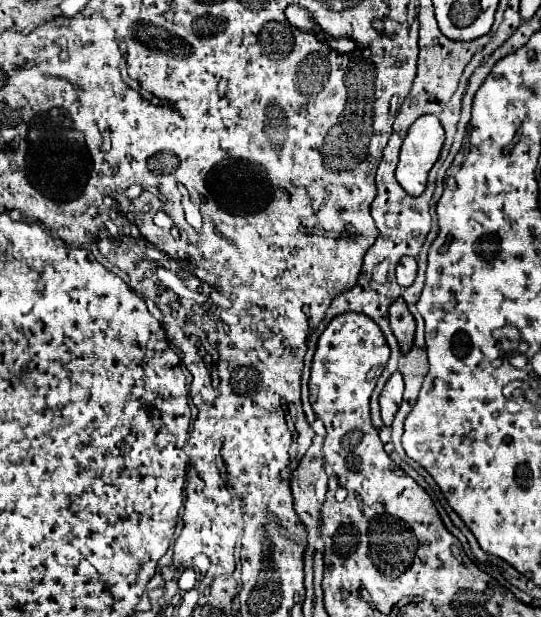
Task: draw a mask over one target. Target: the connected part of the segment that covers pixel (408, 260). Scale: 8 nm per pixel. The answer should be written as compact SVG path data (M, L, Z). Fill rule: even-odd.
M403 257L397 265L397 283L401 287L409 287L417 275L417 261L415 257Z

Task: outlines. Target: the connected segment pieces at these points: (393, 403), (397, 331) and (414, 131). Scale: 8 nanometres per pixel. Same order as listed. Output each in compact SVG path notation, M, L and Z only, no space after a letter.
M393 373L391 379L387 381L387 385L383 387L383 393L379 397L379 403L381 403L381 419L383 423L389 427L393 417L395 417L395 411L399 409L399 403L403 399L403 377L399 373Z
M403 297L395 299L389 307L389 321L391 321L391 329L393 335L397 337L399 345L401 345L401 353L407 353L413 345L413 335L415 335L415 319L407 309L407 303L403 301Z
M423 115L409 127L401 147L395 177L411 197L419 197L425 191L427 173L439 159L443 141L445 131L439 119L433 115Z

